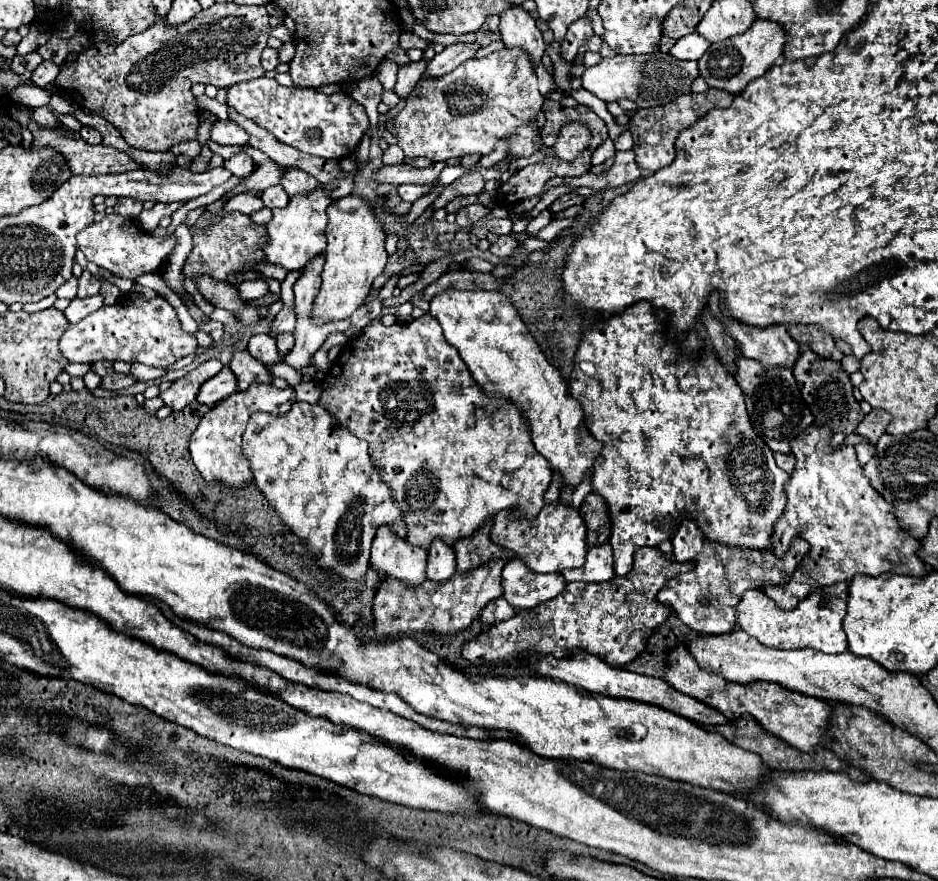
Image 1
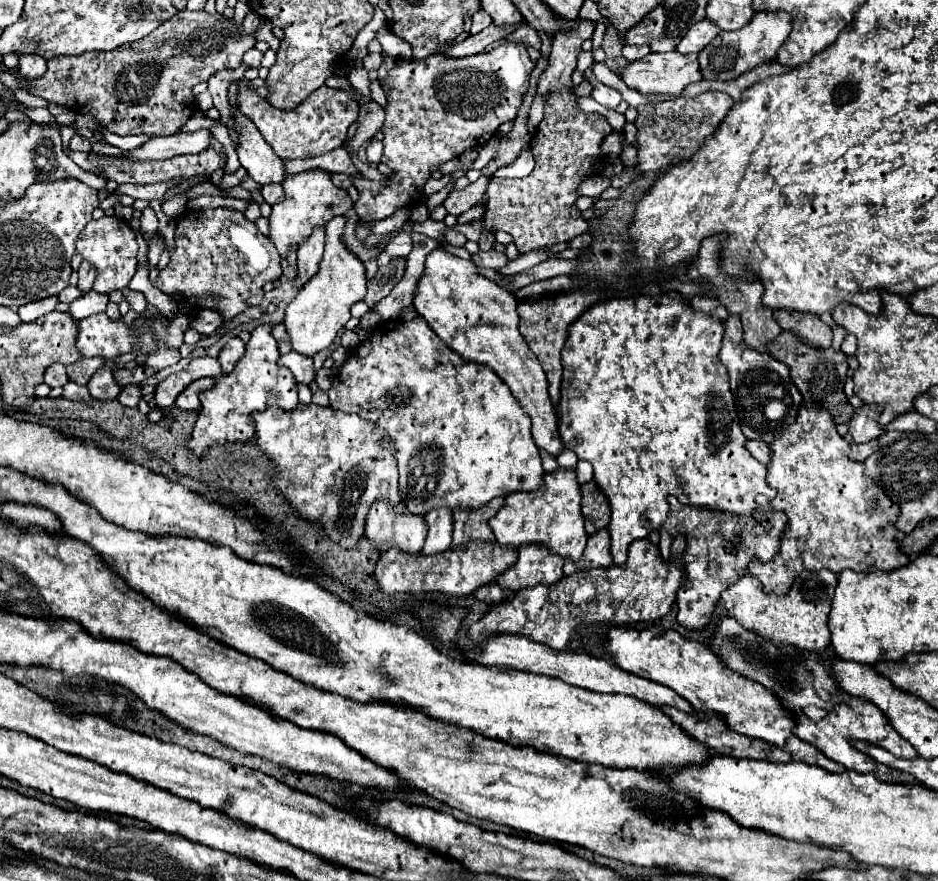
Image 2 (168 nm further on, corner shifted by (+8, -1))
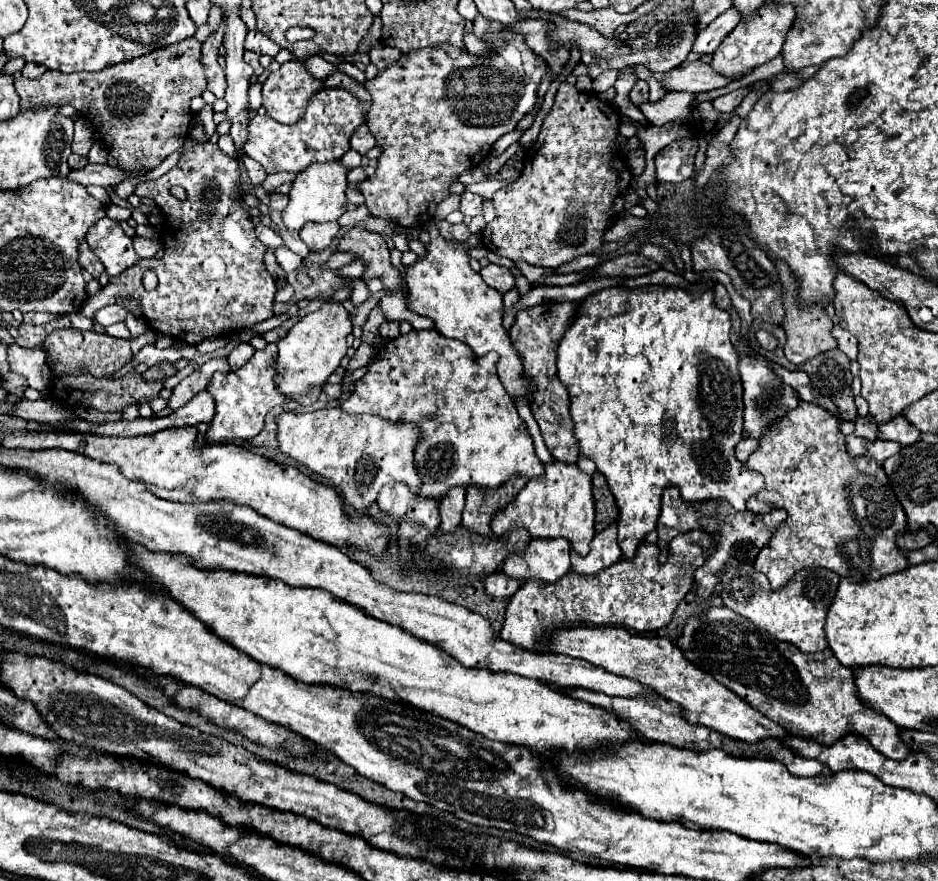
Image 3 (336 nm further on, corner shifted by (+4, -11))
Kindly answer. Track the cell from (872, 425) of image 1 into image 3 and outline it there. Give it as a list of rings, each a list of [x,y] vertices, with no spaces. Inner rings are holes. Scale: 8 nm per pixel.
[[[869,415],[855,419],[855,435],[857,437],[863,437],[867,441],[875,441],[877,433],[879,433],[879,427],[875,425],[875,421]]]

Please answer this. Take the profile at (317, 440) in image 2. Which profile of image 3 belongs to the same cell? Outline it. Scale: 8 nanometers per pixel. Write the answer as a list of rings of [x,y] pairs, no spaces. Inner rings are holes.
[[[339,407],[319,409],[313,413],[299,413],[299,415],[291,411],[283,411],[275,417],[275,423],[277,423],[279,451],[295,459],[297,463],[305,465],[309,471],[321,473],[323,479],[329,479],[337,489],[341,489],[343,501],[355,507],[357,511],[365,511],[367,507],[371,507],[377,499],[379,489],[387,483],[405,483],[413,495],[419,493],[421,479],[413,463],[413,447],[417,445],[419,431],[413,425],[389,423],[375,415],[349,415]]]

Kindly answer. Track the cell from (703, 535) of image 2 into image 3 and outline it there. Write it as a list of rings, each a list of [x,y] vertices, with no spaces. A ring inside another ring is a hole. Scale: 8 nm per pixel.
[[[669,487],[663,491],[663,507],[661,507],[661,517],[659,517],[659,525],[657,525],[657,533],[659,533],[659,562],[665,563],[668,558],[668,545],[673,537],[677,537],[679,533],[687,533],[687,531],[703,531],[707,535],[713,537],[713,545],[715,551],[709,555],[709,559],[705,561],[703,567],[699,567],[695,571],[695,593],[697,593],[697,603],[705,603],[713,597],[713,593],[717,591],[717,585],[721,583],[721,573],[725,571],[725,567],[731,561],[737,563],[749,563],[753,565],[757,553],[765,547],[765,543],[769,543],[771,535],[779,529],[781,523],[785,523],[787,513],[783,509],[773,509],[771,513],[765,515],[755,515],[751,511],[745,513],[735,513],[729,503],[725,501],[705,501],[705,503],[685,503],[679,493],[675,491],[675,487]]]

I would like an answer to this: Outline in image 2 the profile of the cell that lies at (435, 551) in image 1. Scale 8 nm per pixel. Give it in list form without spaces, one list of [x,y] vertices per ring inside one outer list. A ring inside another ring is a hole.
[[[433,509],[427,517],[427,541],[423,547],[423,555],[435,555],[451,545],[451,531],[453,531],[453,519],[451,509]]]

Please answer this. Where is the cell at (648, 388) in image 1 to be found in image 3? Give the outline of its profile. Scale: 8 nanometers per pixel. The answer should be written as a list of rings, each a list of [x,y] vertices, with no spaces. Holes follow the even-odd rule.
[[[649,285],[641,289],[623,291],[617,287],[603,289],[595,295],[589,295],[585,303],[581,303],[579,313],[573,321],[573,325],[565,331],[559,349],[557,349],[557,367],[559,367],[559,379],[569,391],[571,399],[571,419],[575,423],[575,439],[579,453],[583,457],[589,457],[595,461],[597,471],[601,471],[609,483],[609,489],[615,495],[617,507],[619,507],[619,547],[623,551],[623,559],[629,561],[637,553],[637,547],[645,541],[645,535],[651,533],[657,527],[657,519],[661,515],[661,493],[665,487],[677,487],[681,491],[681,499],[685,503],[701,503],[709,499],[725,499],[733,505],[735,511],[747,511],[747,499],[757,495],[761,489],[765,489],[765,483],[757,471],[745,469],[745,465],[735,457],[735,445],[743,439],[743,387],[737,373],[737,349],[729,341],[729,313],[721,311],[713,305],[713,289],[705,291],[701,295],[689,295],[683,289],[677,287],[661,287],[661,285]]]

